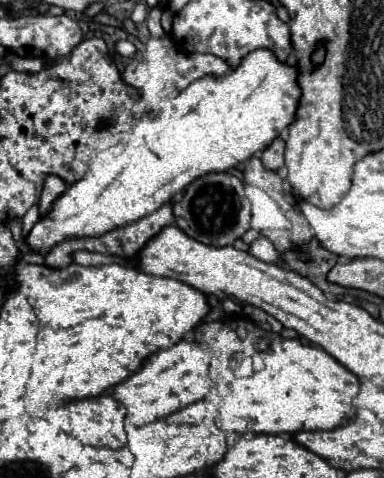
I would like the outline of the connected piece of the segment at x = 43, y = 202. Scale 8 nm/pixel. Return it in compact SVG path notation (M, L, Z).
M48 175L46 181L44 181L44 189L42 189L42 195L40 195L40 215L46 215L52 207L52 201L62 195L62 191L66 189L66 181L60 181L60 177L56 175Z

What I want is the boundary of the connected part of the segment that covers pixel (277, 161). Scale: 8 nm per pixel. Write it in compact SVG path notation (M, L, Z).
M280 137L262 153L262 163L270 171L278 171L280 167L284 167L284 141Z

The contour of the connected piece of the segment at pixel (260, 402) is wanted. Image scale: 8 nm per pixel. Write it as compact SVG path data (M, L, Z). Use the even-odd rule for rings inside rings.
M224 317L220 321L212 321L212 323L202 323L196 327L194 331L194 341L206 349L208 353L208 369L210 369L210 377L214 379L214 387L208 393L208 401L212 401L212 395L220 397L220 405L218 405L218 427L222 431L230 431L230 433L268 433L268 435L280 435L280 433L298 433L298 431L326 431L326 429L336 429L340 427L352 407L352 397L358 393L358 377L354 373L350 373L346 367L342 367L334 357L330 357L324 349L312 347L312 345L302 345L300 339L282 339L280 333L272 333L272 331L262 331L256 325L244 325L242 317Z

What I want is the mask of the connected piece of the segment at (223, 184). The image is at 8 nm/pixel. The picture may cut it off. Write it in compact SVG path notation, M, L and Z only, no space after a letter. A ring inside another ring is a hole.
M208 173L198 177L186 187L182 199L174 203L172 209L176 225L186 235L214 247L232 245L250 227L250 201L244 195L244 183L232 173Z

